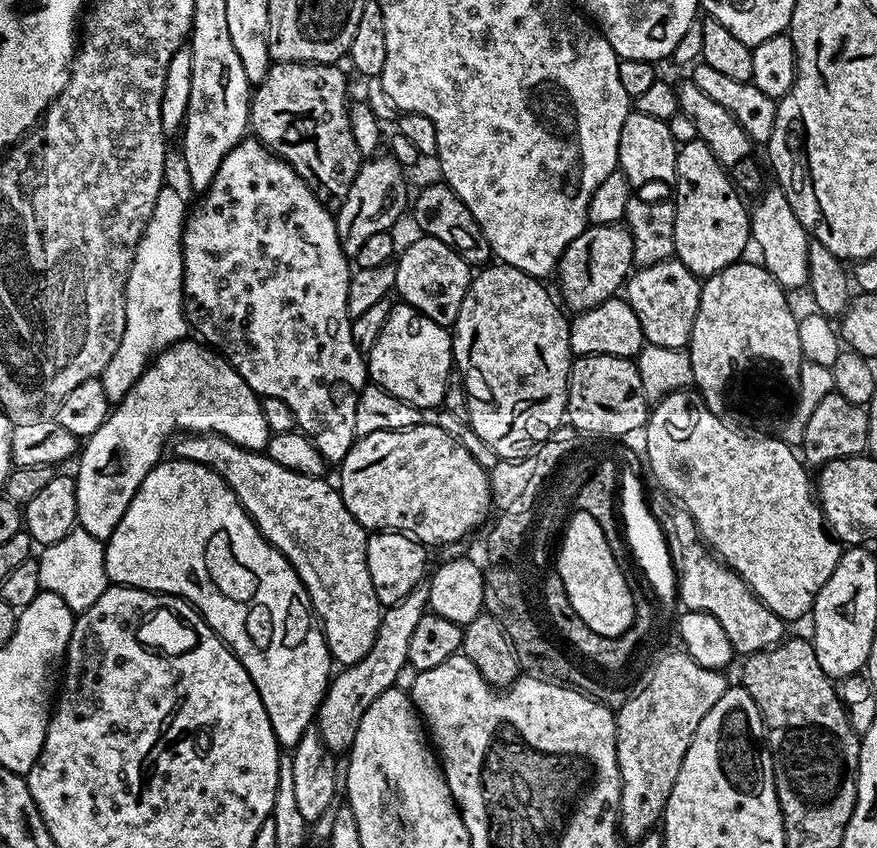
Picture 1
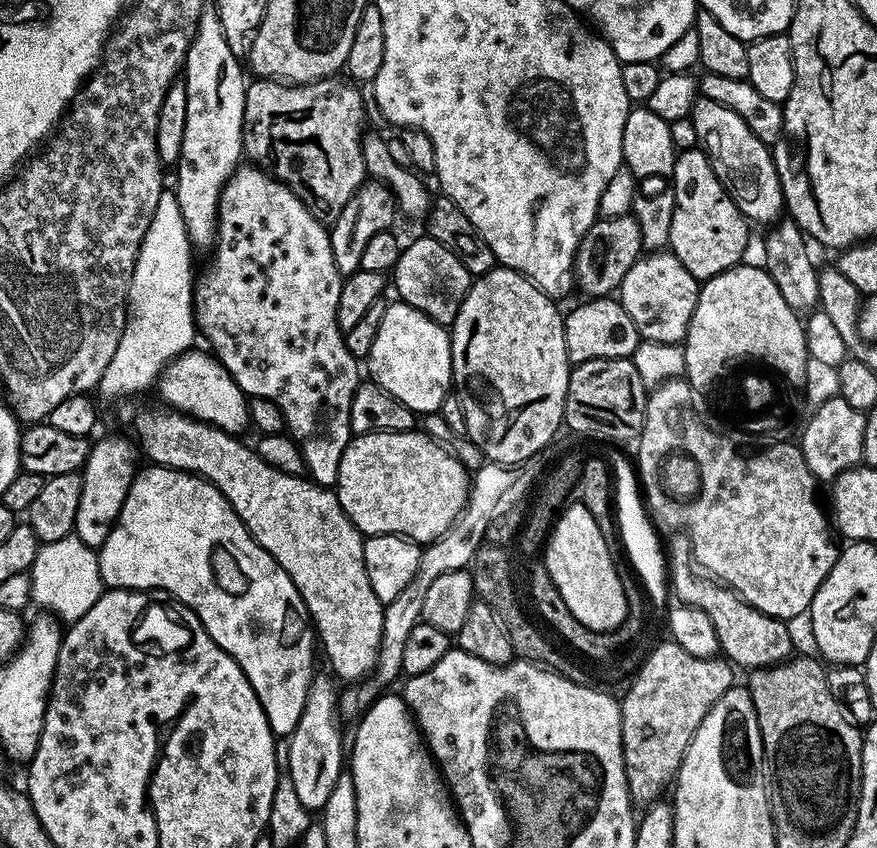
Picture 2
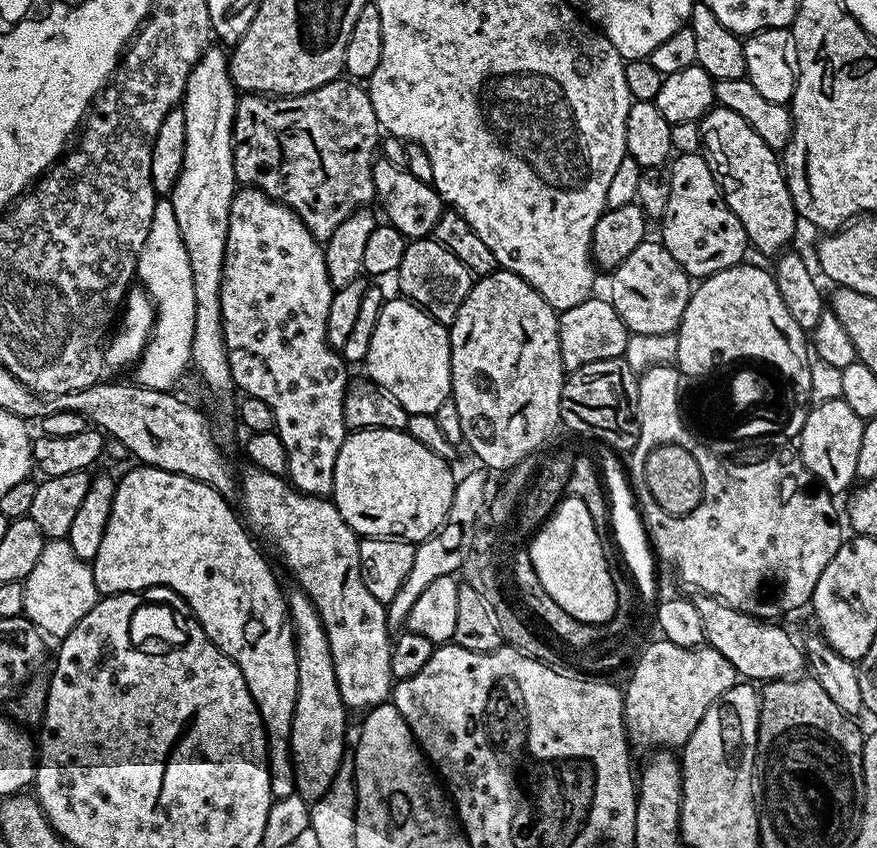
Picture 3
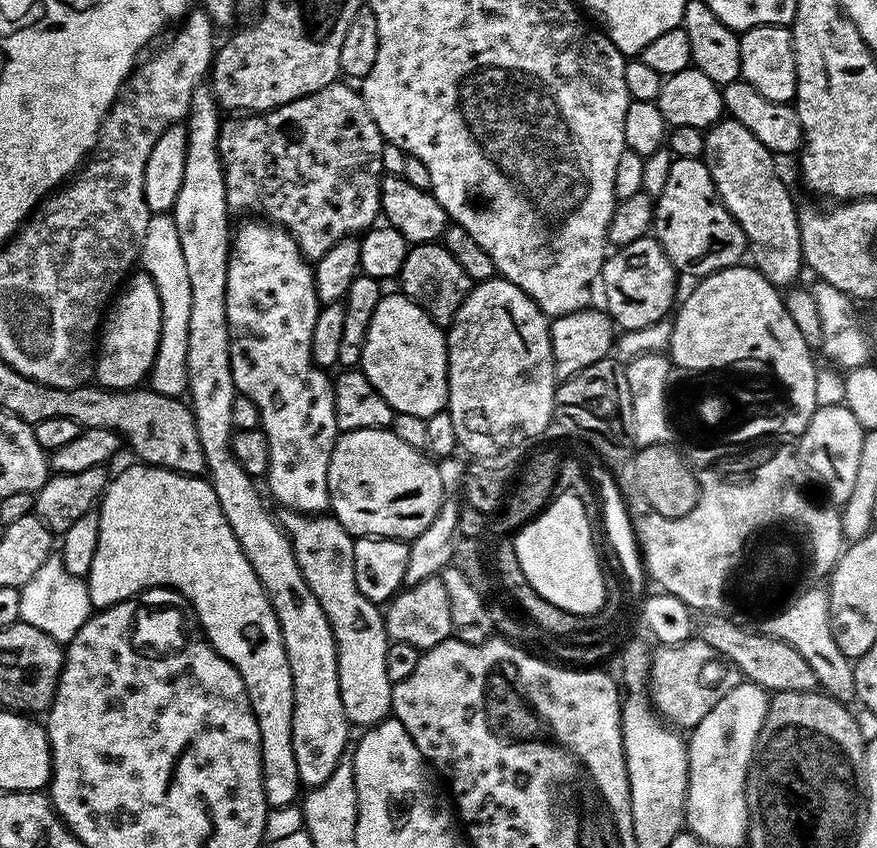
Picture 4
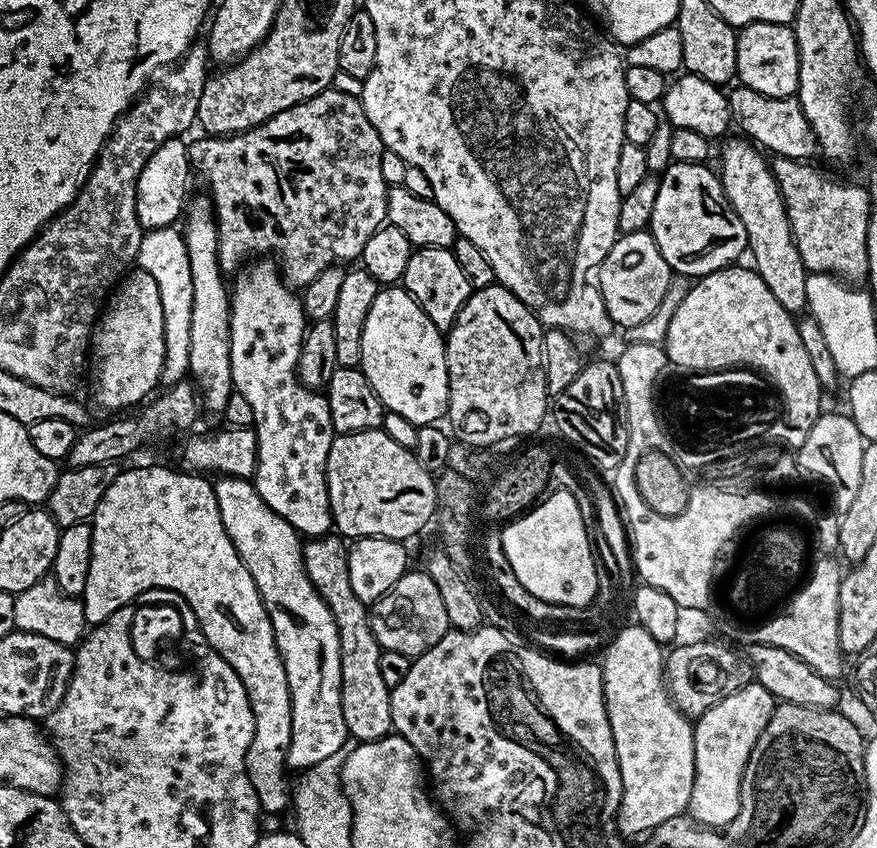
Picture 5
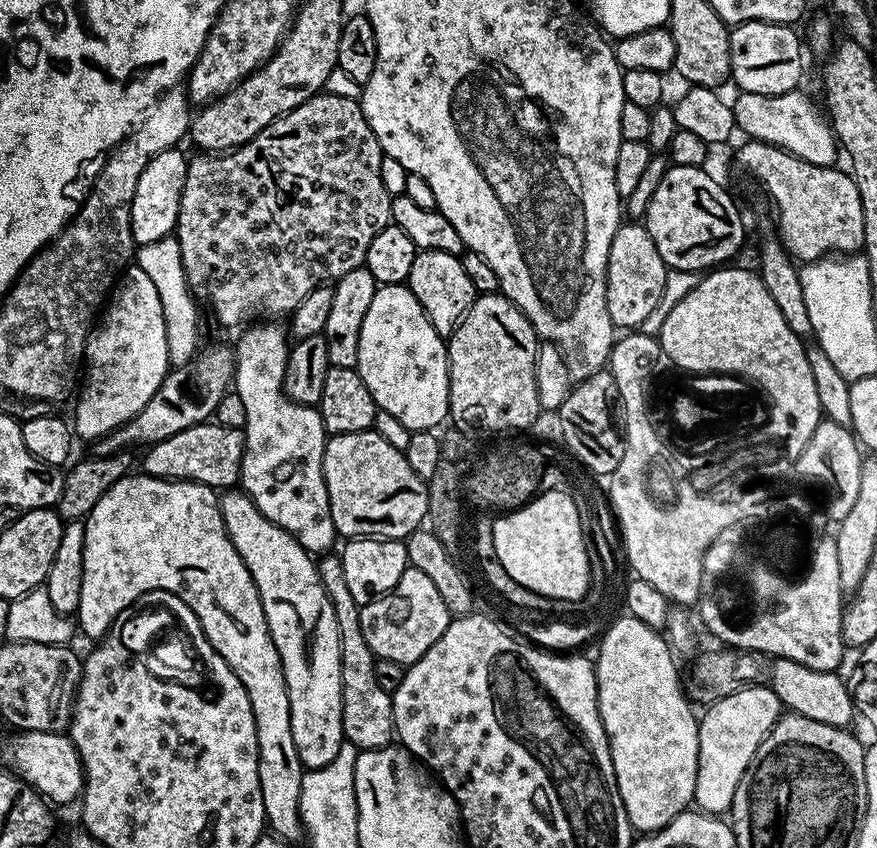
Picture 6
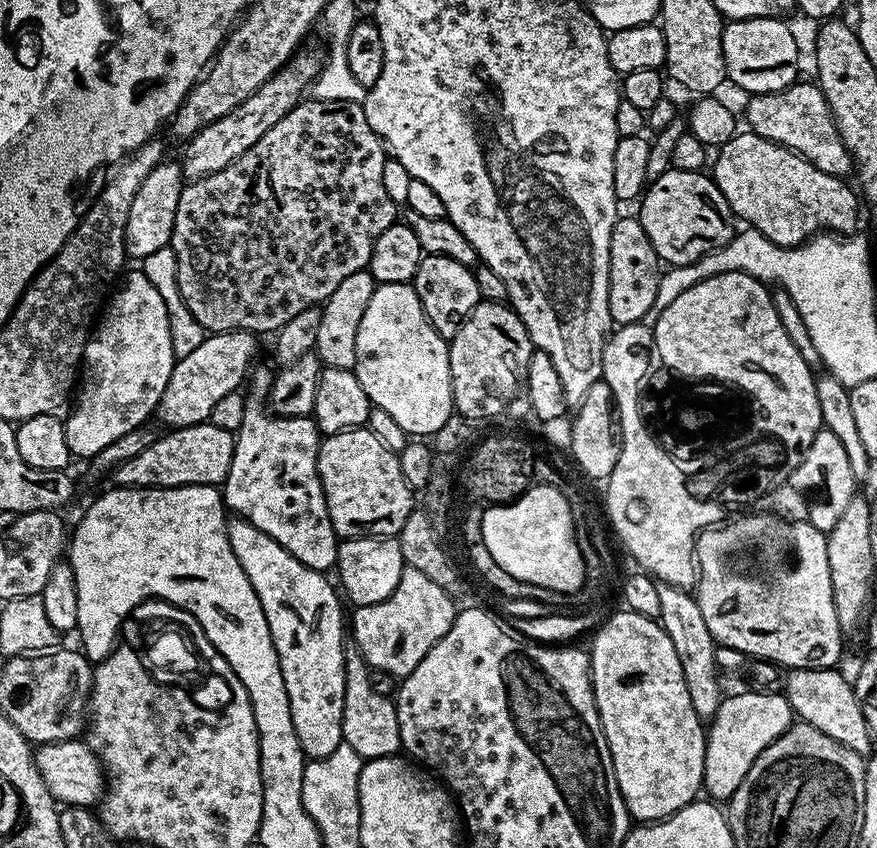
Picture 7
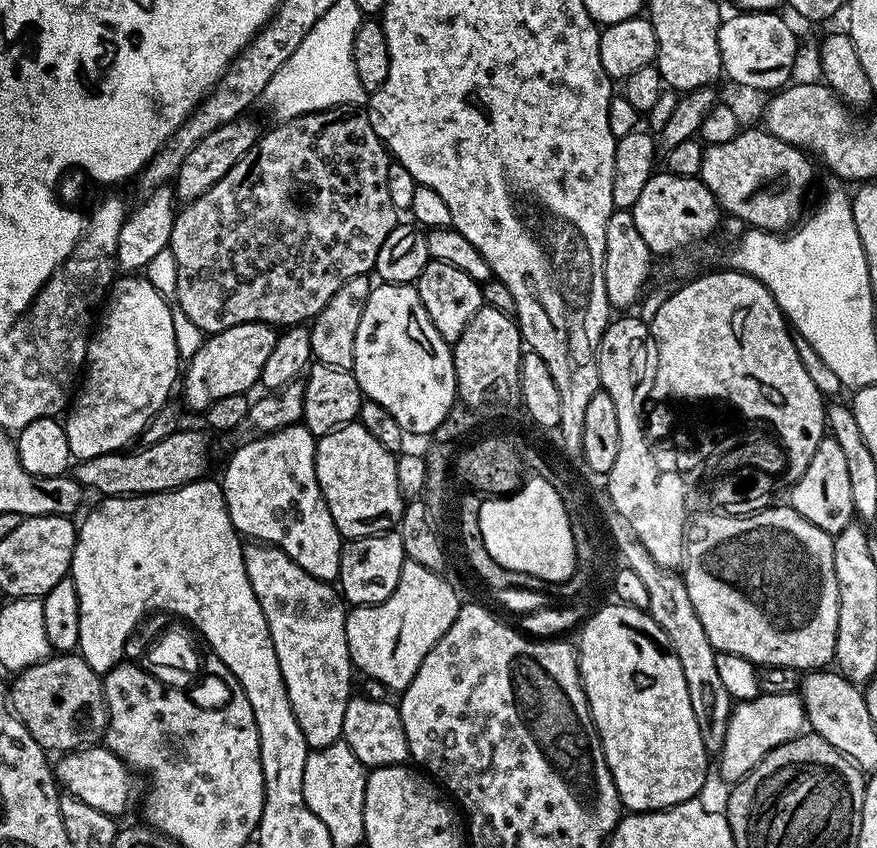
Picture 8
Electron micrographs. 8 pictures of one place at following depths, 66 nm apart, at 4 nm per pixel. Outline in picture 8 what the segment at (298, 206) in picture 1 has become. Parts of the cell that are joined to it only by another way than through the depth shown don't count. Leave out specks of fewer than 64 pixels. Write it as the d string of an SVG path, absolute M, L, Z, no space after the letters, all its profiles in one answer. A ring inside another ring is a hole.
M303 423L271 432L269 436L260 436L257 440L245 440L224 468L222 487L230 522L241 537L281 548L291 560L302 566L302 570L306 570L306 574L325 582L336 582L340 579L342 537L318 486L316 441L317 437L312 436Z

